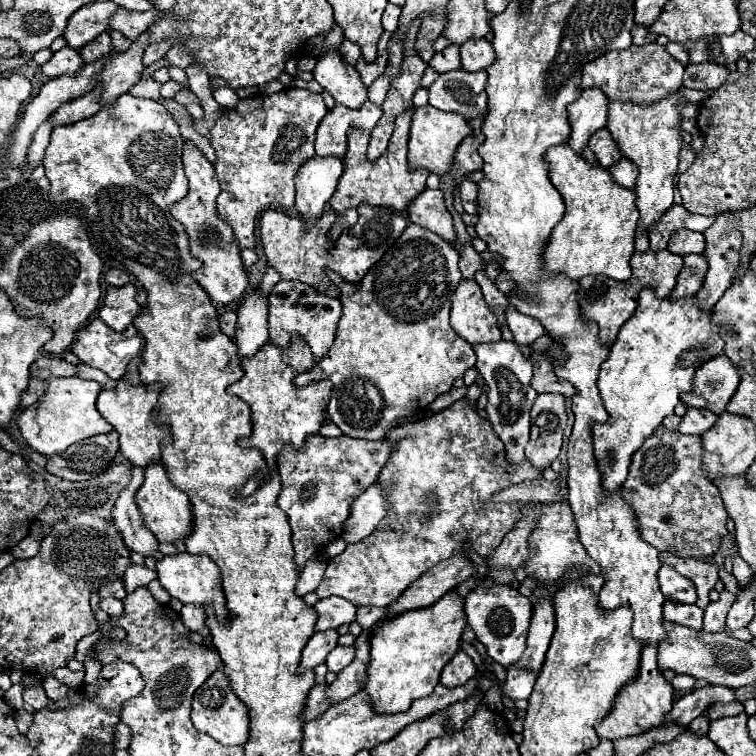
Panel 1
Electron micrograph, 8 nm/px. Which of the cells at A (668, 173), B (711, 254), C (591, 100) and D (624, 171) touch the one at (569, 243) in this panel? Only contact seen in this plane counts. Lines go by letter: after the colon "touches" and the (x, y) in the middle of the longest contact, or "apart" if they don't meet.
A: touches (637, 207)
B: apart
C: touches (573, 150)
D: touches (616, 181)

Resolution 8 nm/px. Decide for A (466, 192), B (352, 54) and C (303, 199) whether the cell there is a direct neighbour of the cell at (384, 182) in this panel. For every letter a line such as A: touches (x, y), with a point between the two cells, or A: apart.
A: apart
B: apart
C: touches (337, 183)

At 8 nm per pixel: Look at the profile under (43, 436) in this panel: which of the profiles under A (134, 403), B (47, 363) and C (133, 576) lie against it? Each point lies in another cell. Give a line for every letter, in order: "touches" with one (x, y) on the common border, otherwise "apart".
A: touches (100, 413)
B: touches (61, 376)
C: apart

